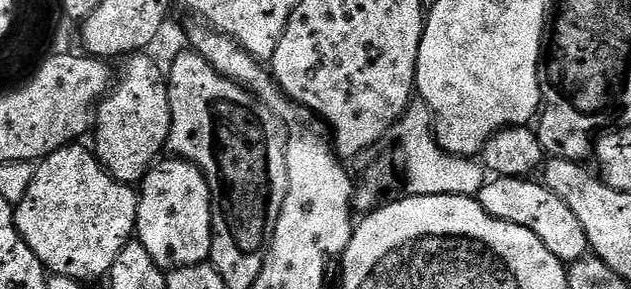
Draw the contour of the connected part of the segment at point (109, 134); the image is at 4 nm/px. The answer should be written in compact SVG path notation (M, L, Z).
M138 52L126 57L120 63L121 75L118 78L116 75L115 85L95 110L95 129L91 139L97 160L110 176L126 184L140 183L150 166L162 157L171 132L167 78L162 67L160 70L156 60L149 56Z

